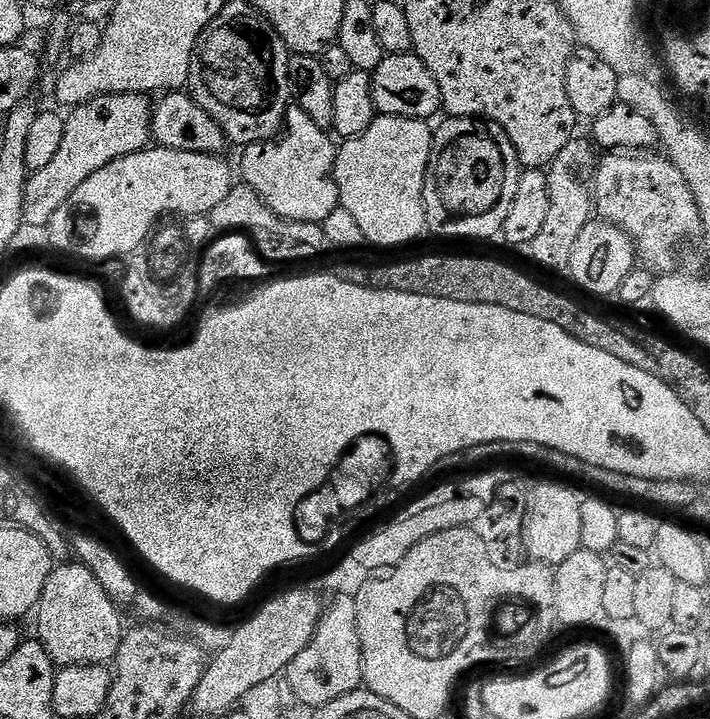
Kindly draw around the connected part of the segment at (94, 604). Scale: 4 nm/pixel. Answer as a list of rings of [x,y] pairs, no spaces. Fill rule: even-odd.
[[[64,562],[53,567],[34,613],[40,645],[57,666],[69,664],[107,665],[118,654],[125,625],[120,625],[121,609],[102,590],[102,582],[79,562]]]

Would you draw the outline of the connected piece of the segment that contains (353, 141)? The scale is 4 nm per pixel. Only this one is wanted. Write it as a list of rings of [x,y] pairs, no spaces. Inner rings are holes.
[[[377,115],[366,131],[347,137],[339,145],[334,179],[340,207],[348,210],[358,222],[368,244],[396,248],[425,235],[424,183],[433,133],[428,127],[425,121],[414,118]]]

